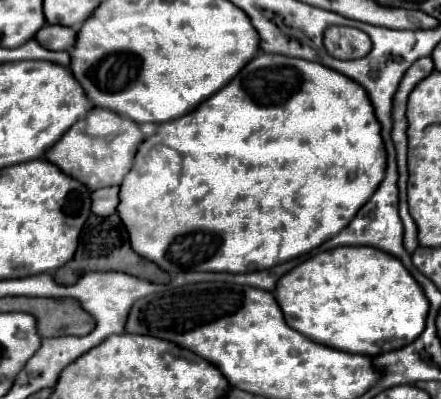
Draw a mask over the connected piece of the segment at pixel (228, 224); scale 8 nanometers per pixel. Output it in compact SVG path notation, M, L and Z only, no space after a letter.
M260 53L254 57L226 87L206 99L192 113L174 119L170 123L158 125L156 133L146 137L136 151L134 167L120 183L120 203L118 215L128 231L130 247L140 257L156 263L166 273L178 271L226 271L226 273L246 273L258 269L270 269L302 253L308 253L322 245L326 239L340 233L360 207L370 199L386 171L386 151L380 137L380 123L374 117L372 103L366 91L348 79L346 75L322 67L322 63L310 63L304 59L294 59L286 55Z

